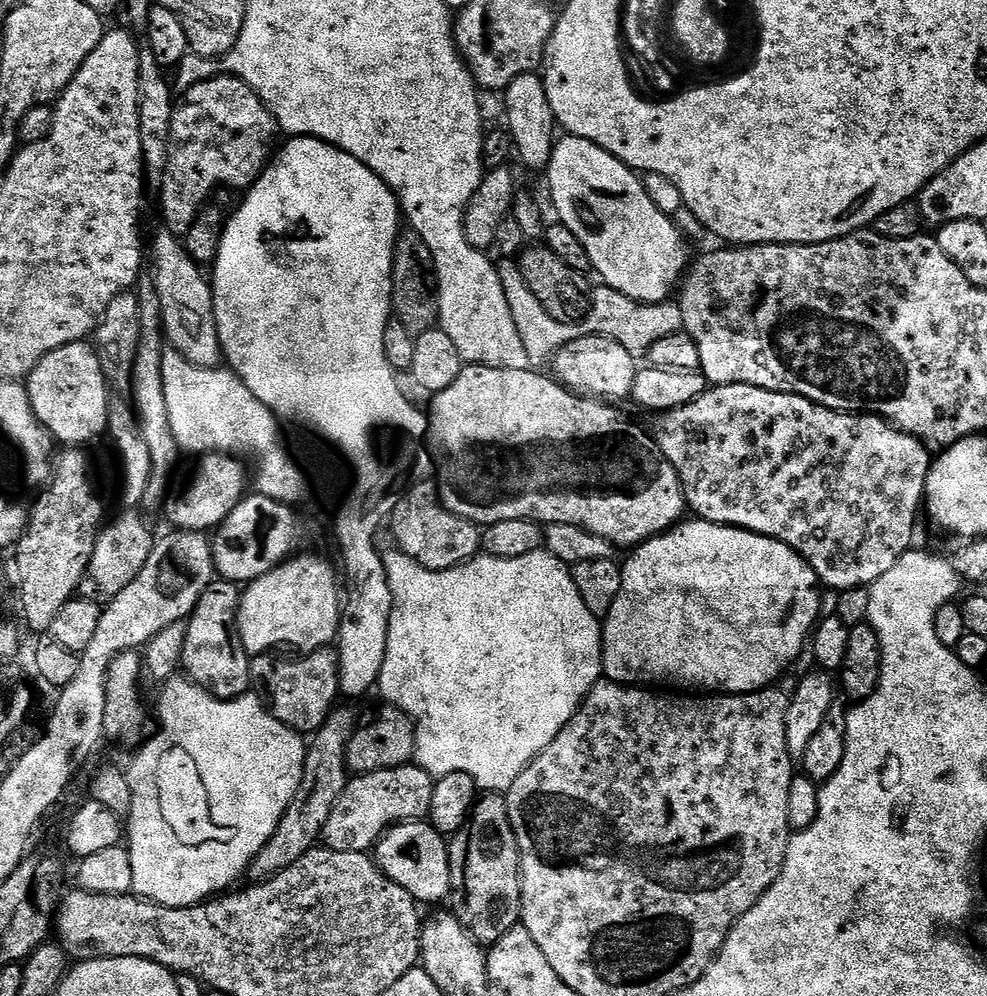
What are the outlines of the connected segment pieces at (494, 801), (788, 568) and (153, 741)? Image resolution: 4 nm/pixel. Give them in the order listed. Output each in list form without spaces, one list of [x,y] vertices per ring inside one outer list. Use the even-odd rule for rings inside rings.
[[[498,792],[481,795],[462,830],[448,840],[448,853],[452,875],[451,911],[477,944],[497,944],[521,923],[520,851],[510,826],[507,795]]]
[[[688,518],[683,522],[676,525],[675,528],[671,528],[668,532],[663,532],[661,536],[655,536],[649,540],[644,541],[643,544],[636,545],[631,549],[628,561],[623,561],[622,564],[622,590],[618,590],[618,598],[614,602],[614,606],[610,610],[610,614],[603,621],[602,635],[604,638],[604,663],[602,665],[602,672],[607,679],[615,680],[617,684],[627,684],[629,686],[668,686],[664,684],[673,684],[673,689],[676,690],[707,690],[709,693],[716,694],[739,694],[741,692],[755,692],[761,688],[766,688],[777,683],[776,679],[795,662],[800,656],[800,651],[805,651],[806,645],[809,643],[810,637],[821,619],[822,611],[820,612],[820,592],[818,587],[818,581],[814,570],[809,566],[801,556],[799,556],[794,550],[790,550],[788,546],[774,540],[772,538],[766,538],[765,536],[759,536],[753,532],[747,532],[741,528],[731,528],[725,524],[715,524],[709,520],[701,520],[699,518]]]
[[[183,674],[171,677],[167,681],[166,687],[168,689],[160,696],[160,729],[152,737],[149,735],[135,749],[136,757],[133,758],[132,765],[126,768],[132,795],[132,809],[129,810],[126,817],[126,847],[130,854],[130,866],[134,866],[132,892],[135,895],[139,896],[141,900],[150,900],[154,904],[191,906],[207,901],[213,894],[220,894],[231,889],[228,887],[239,876],[243,877],[247,873],[252,859],[260,853],[262,846],[266,846],[266,842],[270,842],[270,838],[274,834],[274,830],[278,830],[278,822],[282,822],[294,794],[298,794],[298,786],[302,782],[308,750],[305,737],[274,719],[271,712],[268,711],[265,701],[259,695],[245,694],[237,696],[234,700],[220,700],[216,696],[211,696],[205,688],[200,688]]]

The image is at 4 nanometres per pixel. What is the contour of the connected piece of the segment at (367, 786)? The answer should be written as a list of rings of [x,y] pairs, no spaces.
[[[415,763],[353,775],[342,790],[334,810],[330,810],[322,837],[323,847],[339,852],[368,852],[375,849],[380,837],[392,825],[427,817],[433,783],[434,777]]]

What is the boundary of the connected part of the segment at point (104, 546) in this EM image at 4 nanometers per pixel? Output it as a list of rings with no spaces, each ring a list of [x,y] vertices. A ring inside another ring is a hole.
[[[136,514],[128,515],[132,516],[120,516],[112,521],[109,519],[97,531],[96,542],[92,546],[92,557],[88,569],[84,571],[84,579],[80,582],[83,599],[97,602],[112,601],[118,594],[122,594],[122,590],[126,590],[126,586],[130,586],[130,582],[134,582],[134,578],[138,578],[138,570],[146,566],[154,535],[152,536],[151,530],[136,517]]]

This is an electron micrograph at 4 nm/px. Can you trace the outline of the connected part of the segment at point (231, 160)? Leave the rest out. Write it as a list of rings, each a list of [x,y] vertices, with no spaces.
[[[221,74],[213,76],[211,80],[199,81],[187,89],[188,92],[184,96],[183,102],[177,103],[176,113],[174,118],[170,122],[170,146],[168,147],[168,161],[166,162],[166,170],[164,171],[164,181],[160,183],[158,189],[158,195],[160,195],[160,208],[164,211],[164,220],[166,223],[167,231],[174,233],[175,236],[181,238],[187,236],[192,224],[198,218],[198,214],[206,205],[213,199],[212,196],[219,188],[224,188],[229,184],[232,188],[241,188],[241,190],[247,190],[260,179],[260,175],[264,172],[264,169],[268,167],[270,161],[274,156],[274,148],[272,152],[272,139],[278,136],[278,125],[276,117],[270,114],[270,110],[264,105],[258,98],[258,94],[255,90],[247,84],[246,81],[240,79],[239,76],[230,76],[227,74]]]

